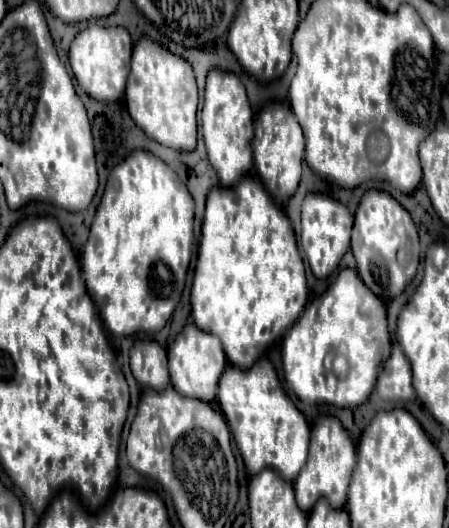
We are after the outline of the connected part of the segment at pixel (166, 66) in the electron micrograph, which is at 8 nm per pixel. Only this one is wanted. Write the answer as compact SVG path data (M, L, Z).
M148 37L134 45L132 71L126 85L126 105L134 123L150 139L176 151L194 151L198 89L192 67L188 61L172 55Z

